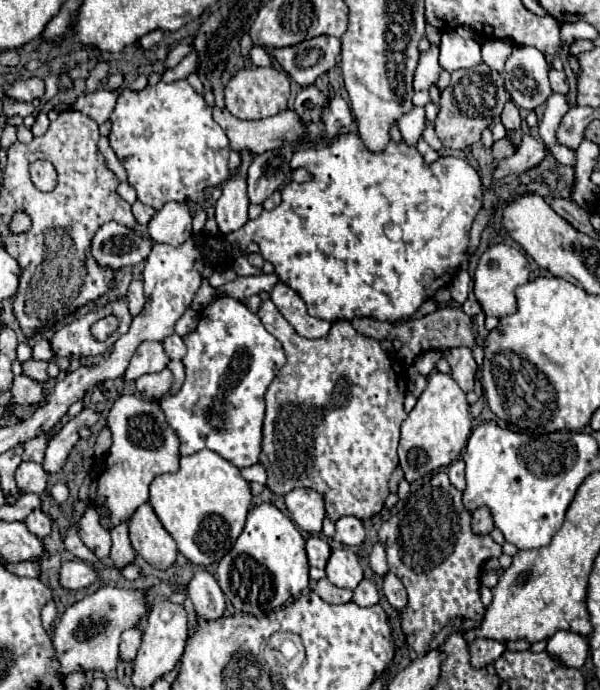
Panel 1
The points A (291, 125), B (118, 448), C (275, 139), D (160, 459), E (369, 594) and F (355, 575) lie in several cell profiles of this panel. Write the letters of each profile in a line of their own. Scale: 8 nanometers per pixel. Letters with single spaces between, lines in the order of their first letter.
A C
B D
E
F

